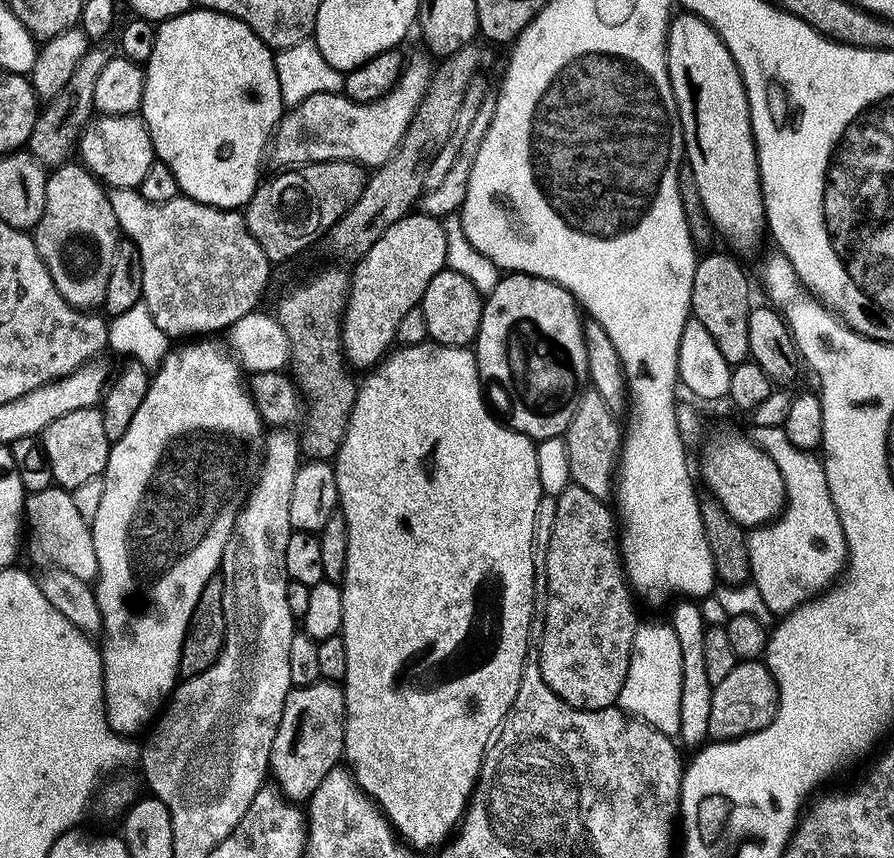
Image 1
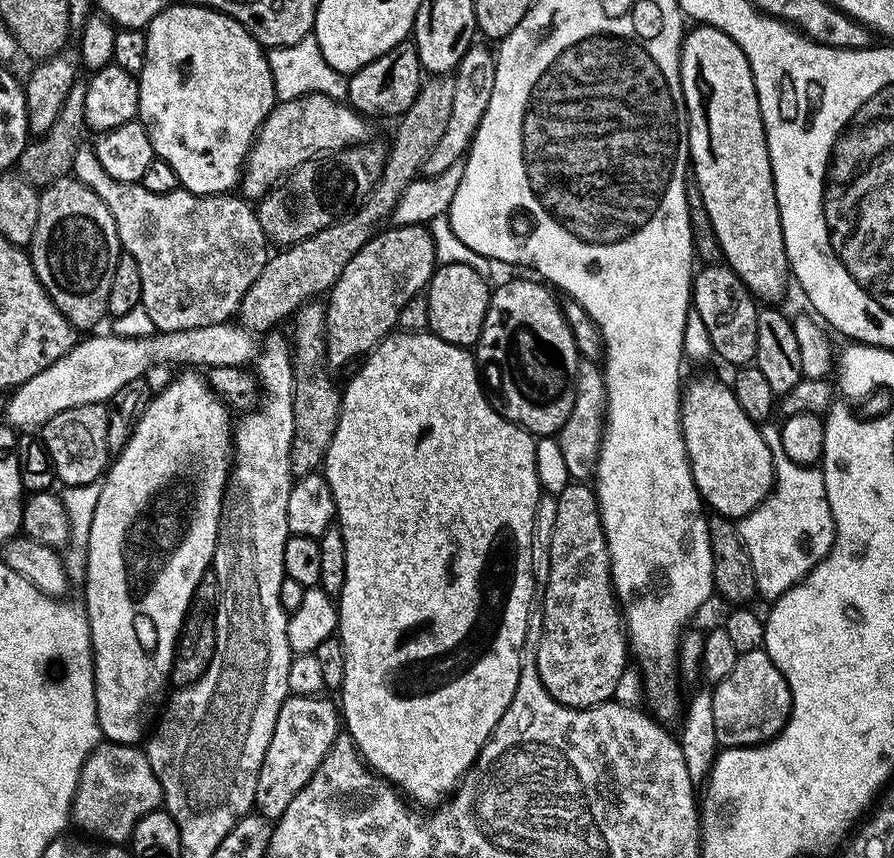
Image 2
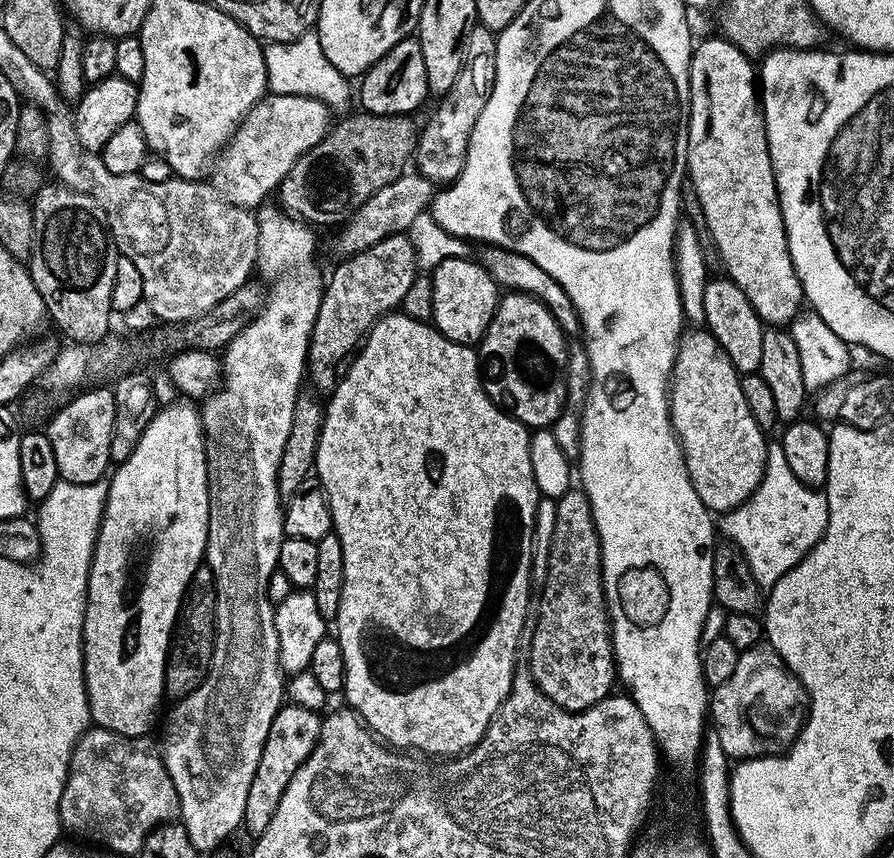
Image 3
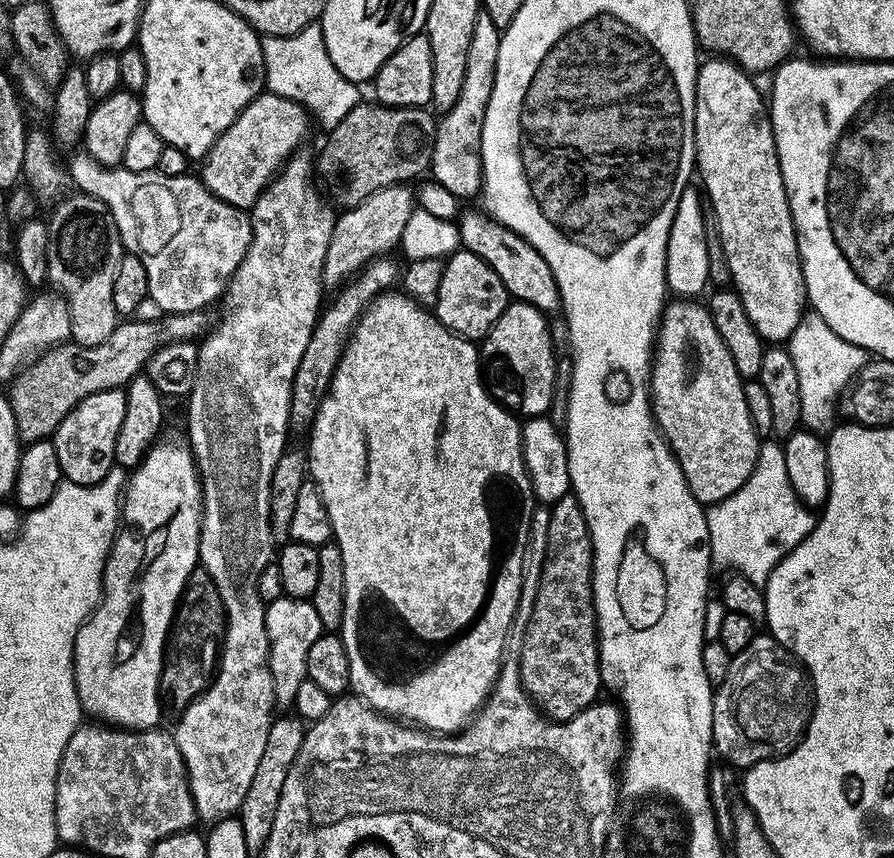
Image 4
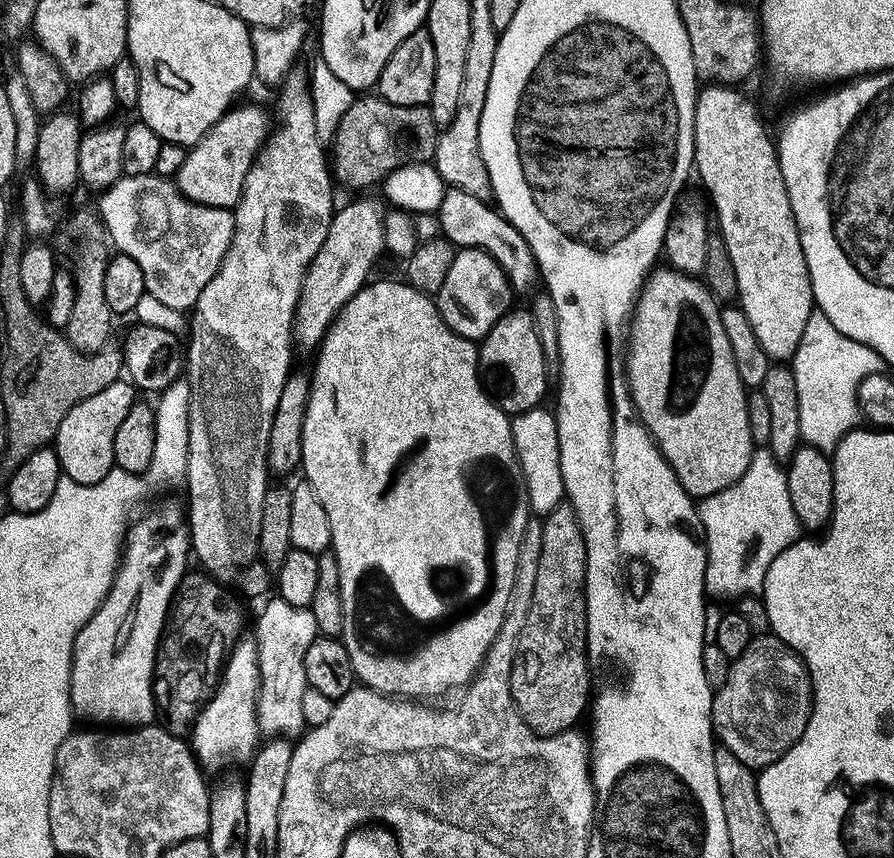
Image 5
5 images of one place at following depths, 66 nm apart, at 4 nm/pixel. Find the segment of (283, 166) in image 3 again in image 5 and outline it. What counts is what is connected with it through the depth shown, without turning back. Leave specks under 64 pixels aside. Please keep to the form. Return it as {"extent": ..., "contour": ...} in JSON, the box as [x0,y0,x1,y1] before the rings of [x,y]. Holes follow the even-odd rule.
{"extent":[174,104,270,210],"contour":[[[242,104],[229,108],[224,117],[198,143],[187,149],[185,161],[182,162],[181,168],[174,175],[174,183],[186,199],[193,200],[196,204],[229,210],[235,209],[236,203],[240,201],[246,174],[252,168],[256,155],[263,148],[270,131],[269,113],[267,116],[256,104]]]}

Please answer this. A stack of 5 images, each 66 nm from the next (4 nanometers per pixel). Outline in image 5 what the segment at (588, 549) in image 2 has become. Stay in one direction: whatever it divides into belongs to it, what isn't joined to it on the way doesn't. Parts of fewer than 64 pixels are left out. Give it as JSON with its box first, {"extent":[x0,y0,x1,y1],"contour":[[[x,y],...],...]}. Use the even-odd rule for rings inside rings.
{"extent":[510,502,593,736],"contour":[[[562,502],[542,520],[542,554],[538,558],[538,575],[534,581],[534,598],[530,614],[516,643],[516,657],[510,674],[510,694],[530,730],[540,736],[553,736],[577,727],[580,715],[590,708],[593,695],[592,674],[588,671],[588,615],[586,614],[586,542],[571,504]]]}

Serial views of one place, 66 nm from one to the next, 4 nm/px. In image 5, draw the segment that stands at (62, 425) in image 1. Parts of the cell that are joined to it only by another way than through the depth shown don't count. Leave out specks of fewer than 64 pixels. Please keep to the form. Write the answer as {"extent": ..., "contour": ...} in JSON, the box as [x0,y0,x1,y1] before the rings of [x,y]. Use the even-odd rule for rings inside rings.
{"extent":[54,378,134,484],"contour":[[[119,378],[110,386],[78,402],[62,419],[54,439],[58,462],[63,475],[79,484],[97,484],[114,467],[114,434],[122,426],[122,418],[134,403],[134,388],[127,379]]]}

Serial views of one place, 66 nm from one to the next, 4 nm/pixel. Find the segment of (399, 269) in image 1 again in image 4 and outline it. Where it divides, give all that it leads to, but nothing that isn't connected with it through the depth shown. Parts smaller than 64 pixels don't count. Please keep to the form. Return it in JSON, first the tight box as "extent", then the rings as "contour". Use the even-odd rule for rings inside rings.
{"extent":[288,258,398,433],"contour":[[[377,258],[367,264],[361,272],[357,272],[343,288],[335,293],[332,301],[327,301],[326,307],[316,317],[316,325],[310,334],[310,342],[306,342],[306,350],[302,353],[302,362],[298,362],[298,370],[294,374],[292,393],[290,394],[290,416],[288,427],[293,433],[307,433],[311,429],[312,421],[316,419],[316,410],[320,401],[328,392],[334,370],[344,352],[357,320],[367,310],[369,304],[378,296],[384,295],[397,283],[398,270],[392,258]]]}

